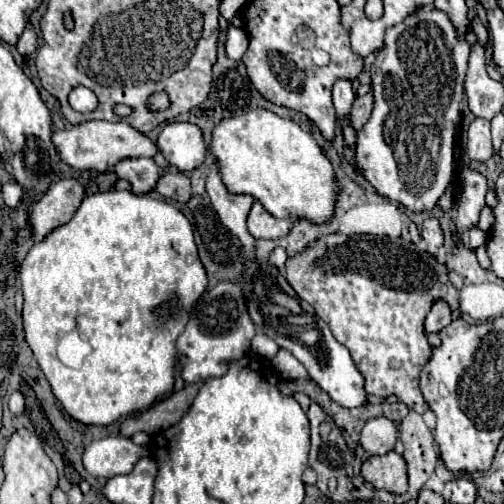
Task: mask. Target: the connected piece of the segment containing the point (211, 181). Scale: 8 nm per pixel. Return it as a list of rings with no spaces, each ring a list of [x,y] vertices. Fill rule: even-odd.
[[[212,165],[212,171],[206,179],[206,193],[222,225],[242,241],[246,251],[254,251],[254,237],[246,229],[246,217],[254,199],[250,195],[232,195],[220,181],[216,165]]]

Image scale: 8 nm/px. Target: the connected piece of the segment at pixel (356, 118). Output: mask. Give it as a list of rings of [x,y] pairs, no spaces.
[[[368,91],[364,97],[358,97],[358,99],[354,101],[352,115],[350,115],[350,121],[352,121],[354,129],[364,127],[364,123],[370,119],[372,107],[374,107],[374,95],[372,95],[372,91]]]

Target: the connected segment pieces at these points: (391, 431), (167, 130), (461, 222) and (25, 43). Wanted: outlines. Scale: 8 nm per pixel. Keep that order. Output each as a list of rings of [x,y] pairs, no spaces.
[[[386,417],[368,419],[360,433],[360,445],[370,455],[384,455],[394,449],[396,435],[398,435],[398,427],[394,421],[386,419]]]
[[[168,123],[156,139],[158,151],[178,171],[192,171],[202,165],[206,145],[202,131],[192,123]]]
[[[462,169],[460,183],[462,183],[462,191],[460,191],[460,195],[454,203],[454,211],[452,211],[452,223],[456,227],[454,229],[456,237],[462,237],[462,233],[466,229],[470,229],[478,223],[478,215],[480,215],[482,207],[486,205],[484,197],[488,191],[486,177],[472,169]]]
[[[28,25],[28,27],[24,29],[20,41],[18,41],[18,51],[20,51],[22,55],[30,55],[34,49],[36,49],[36,33],[34,33],[32,25]]]

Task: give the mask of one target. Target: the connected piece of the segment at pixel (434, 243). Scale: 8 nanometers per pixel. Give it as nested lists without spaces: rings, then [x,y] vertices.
[[[430,217],[430,219],[424,221],[424,225],[422,225],[422,239],[428,243],[428,249],[426,251],[436,257],[438,255],[438,249],[444,243],[444,235],[442,235],[442,229],[438,225],[438,219]]]

